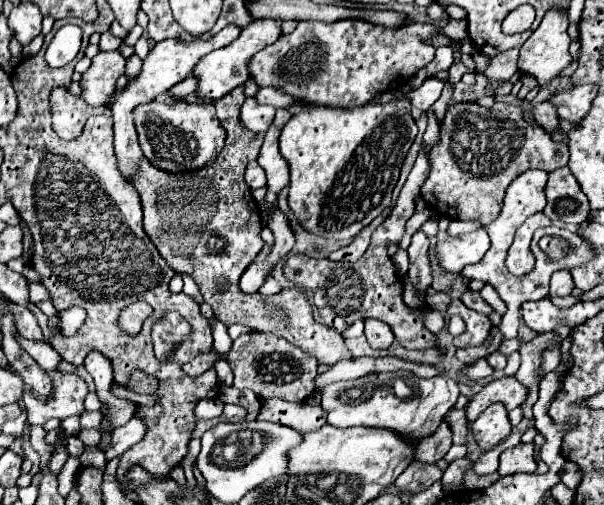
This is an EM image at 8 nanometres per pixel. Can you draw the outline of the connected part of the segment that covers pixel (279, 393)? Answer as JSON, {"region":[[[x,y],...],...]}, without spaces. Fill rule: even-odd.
{"region":[[[243,334],[239,336],[229,354],[223,356],[233,374],[235,388],[249,388],[257,396],[263,398],[281,398],[289,402],[303,402],[315,392],[315,376],[317,376],[317,360],[303,352],[299,346],[289,344],[287,340],[273,334]]]}

